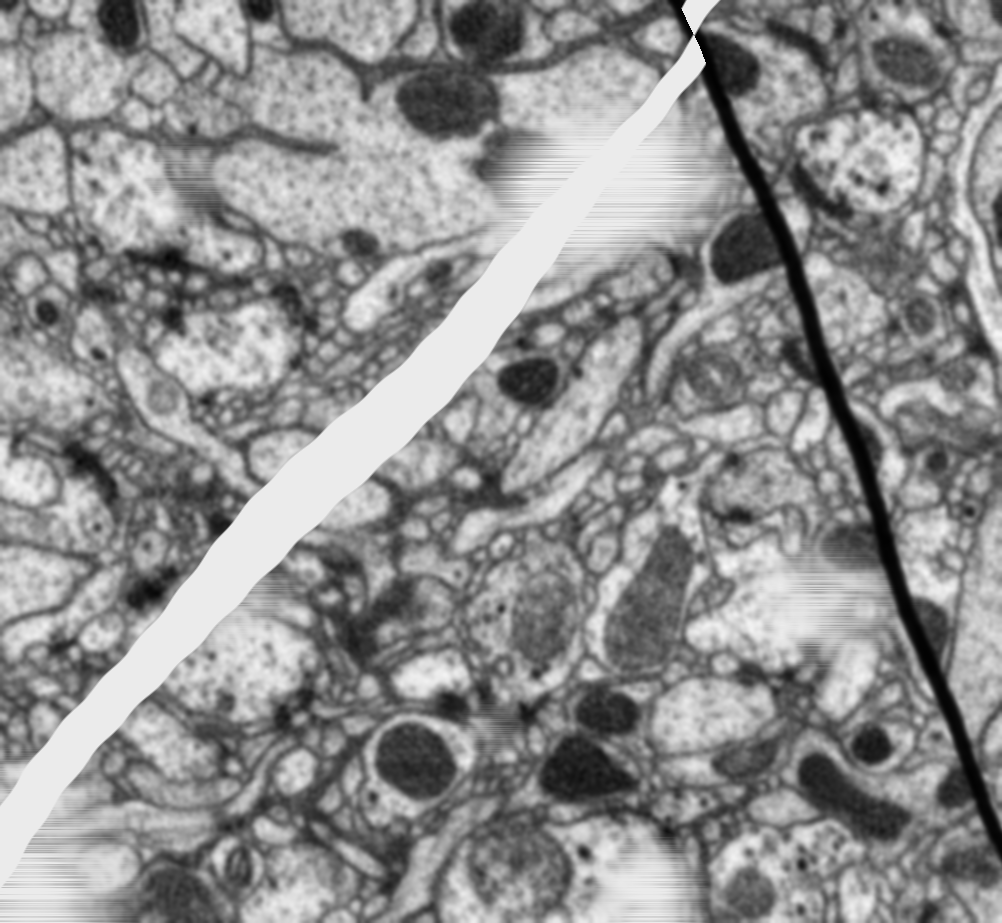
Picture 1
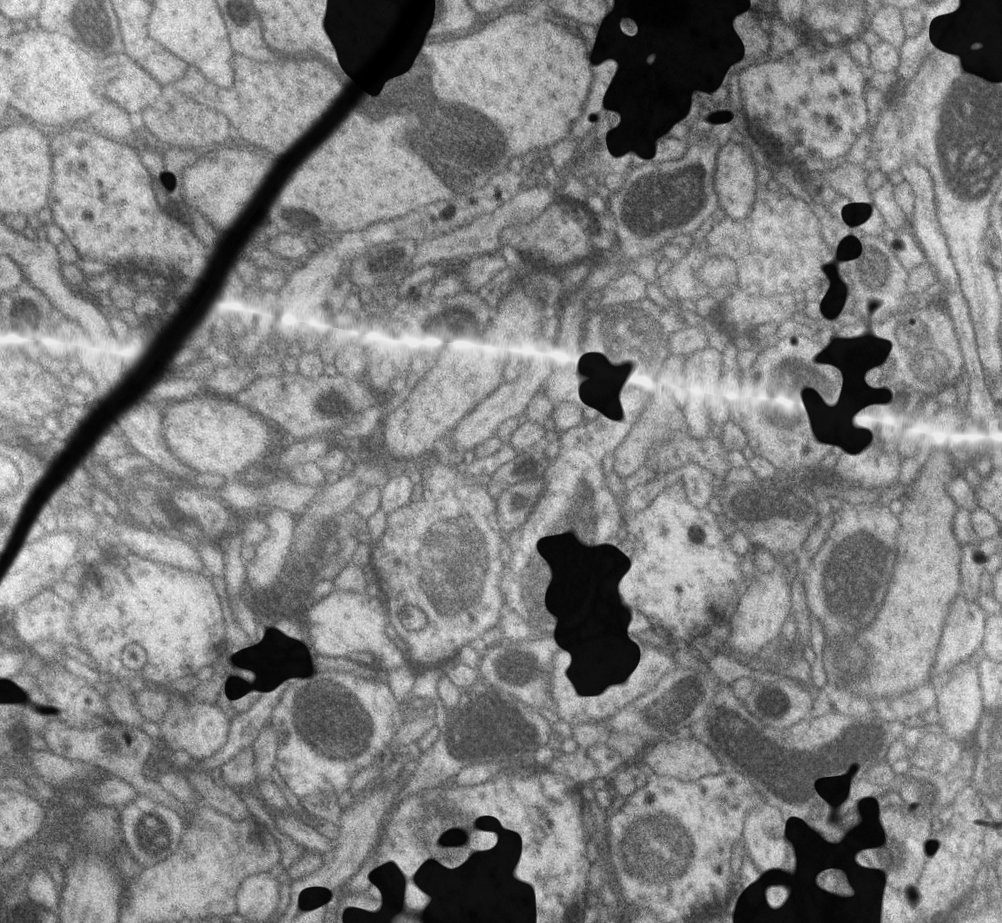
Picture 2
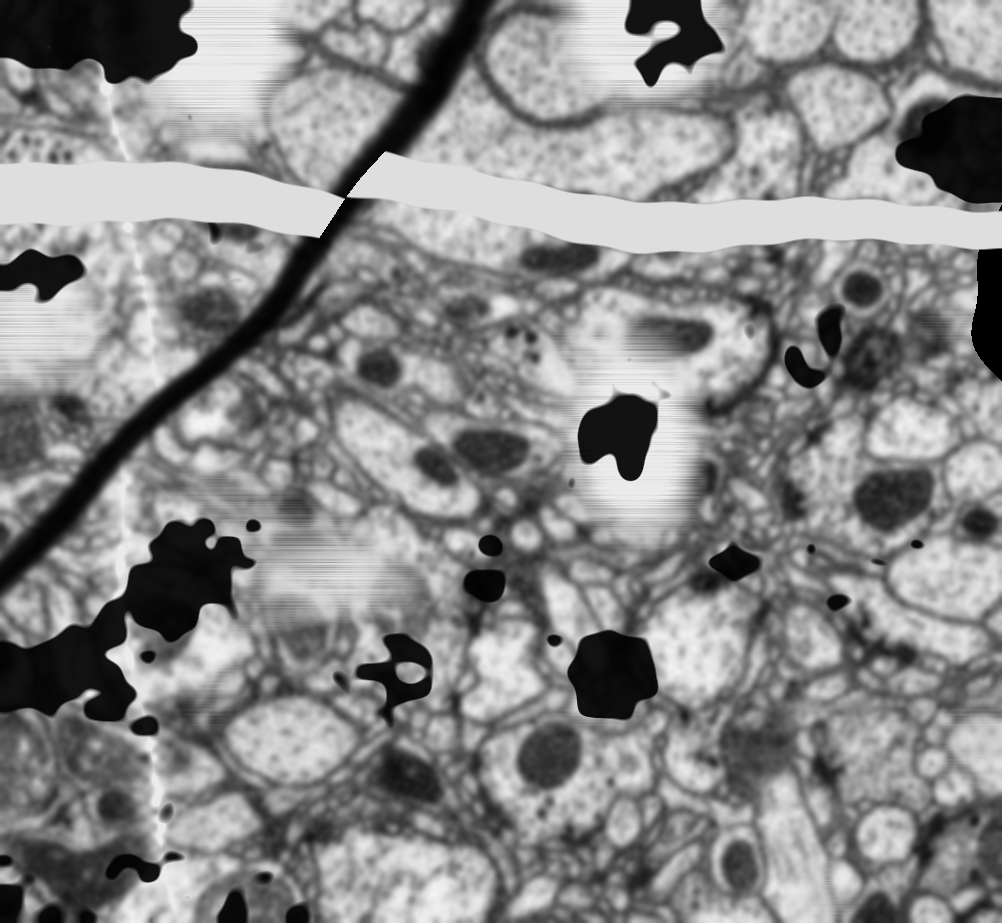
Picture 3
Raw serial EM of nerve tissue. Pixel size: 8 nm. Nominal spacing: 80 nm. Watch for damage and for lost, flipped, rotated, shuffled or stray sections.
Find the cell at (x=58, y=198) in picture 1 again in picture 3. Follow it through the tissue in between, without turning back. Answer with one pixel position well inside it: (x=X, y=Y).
(x=836, y=105)

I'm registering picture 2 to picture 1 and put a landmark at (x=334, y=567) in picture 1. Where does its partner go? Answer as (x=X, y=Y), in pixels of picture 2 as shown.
(x=224, y=507)

